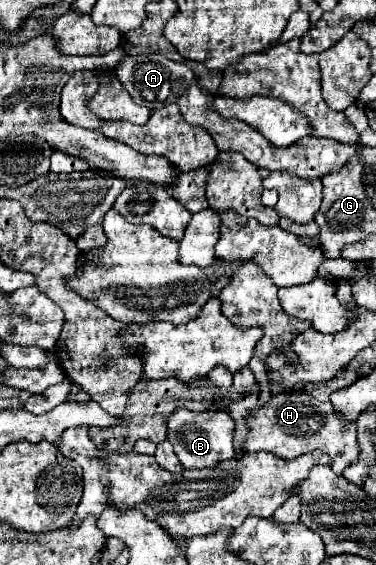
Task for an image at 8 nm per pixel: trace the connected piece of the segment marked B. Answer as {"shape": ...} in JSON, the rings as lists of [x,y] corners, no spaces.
{"shape":[[[177,407],[167,419],[167,441],[173,445],[179,461],[185,469],[205,469],[215,467],[215,463],[233,459],[233,431],[235,421],[227,411],[189,411],[187,407]]]}

